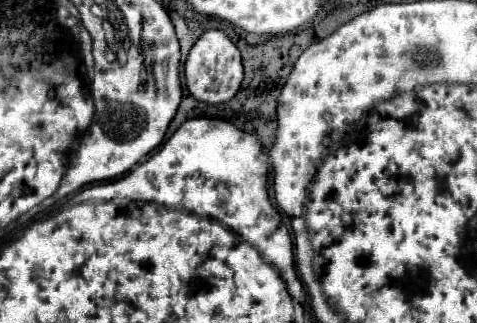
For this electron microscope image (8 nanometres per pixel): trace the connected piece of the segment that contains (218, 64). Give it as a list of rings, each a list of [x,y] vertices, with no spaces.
[[[207,30],[191,48],[187,62],[185,62],[185,78],[187,88],[191,96],[195,96],[201,102],[209,104],[221,104],[231,100],[243,80],[243,66],[241,66],[241,54],[237,46],[227,38],[221,30]]]

